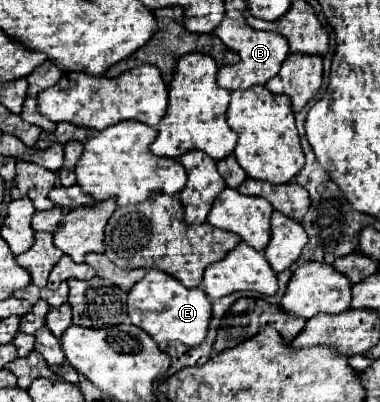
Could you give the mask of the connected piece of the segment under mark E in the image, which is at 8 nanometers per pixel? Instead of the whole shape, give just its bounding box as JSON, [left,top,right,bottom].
[128,269,212,347]

